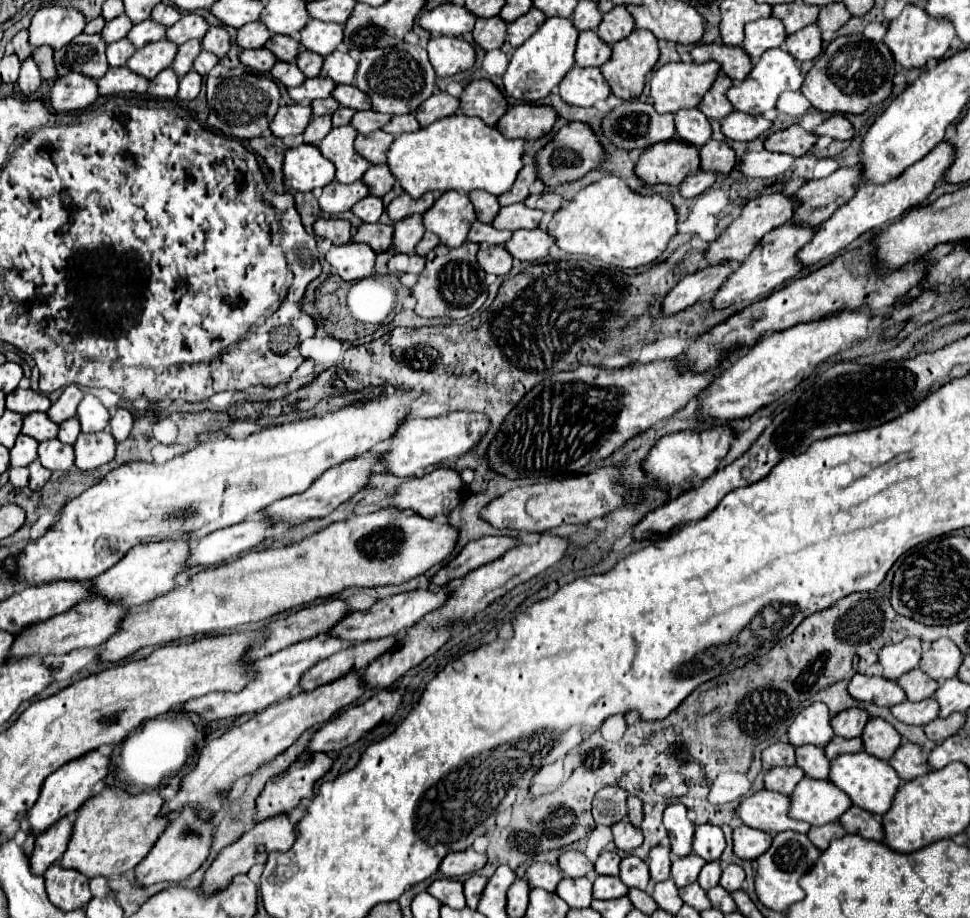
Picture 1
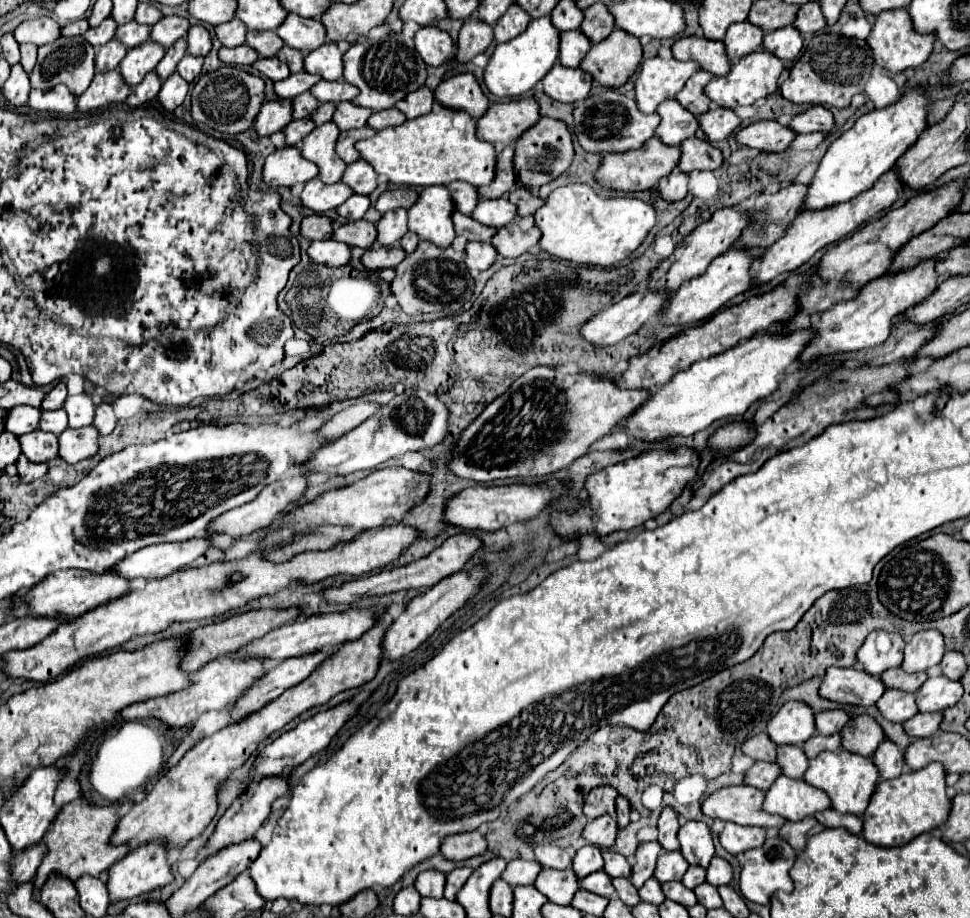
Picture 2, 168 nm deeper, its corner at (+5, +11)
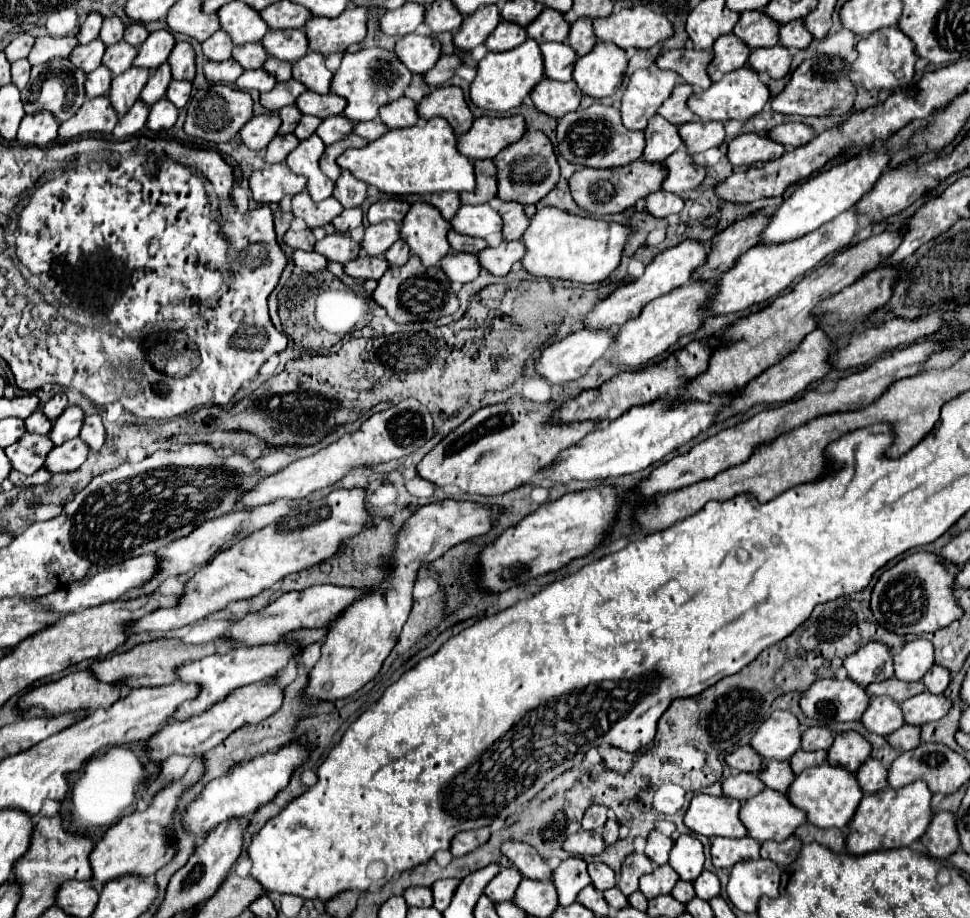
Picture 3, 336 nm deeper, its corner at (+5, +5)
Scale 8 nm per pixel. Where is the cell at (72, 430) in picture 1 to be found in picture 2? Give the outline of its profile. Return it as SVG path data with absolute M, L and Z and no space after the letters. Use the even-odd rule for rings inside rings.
M64 409L42 411L42 421L40 421L40 427L38 427L38 429L60 435L66 427L68 427L68 415L66 415Z

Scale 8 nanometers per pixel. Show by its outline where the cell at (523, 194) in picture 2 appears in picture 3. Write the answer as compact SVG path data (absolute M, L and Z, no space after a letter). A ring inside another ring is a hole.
M502 203L498 213L502 215L504 221L504 229L502 229L504 241L520 239L522 231L526 231L526 223L530 223L530 219L524 213L524 207L520 207L518 203Z

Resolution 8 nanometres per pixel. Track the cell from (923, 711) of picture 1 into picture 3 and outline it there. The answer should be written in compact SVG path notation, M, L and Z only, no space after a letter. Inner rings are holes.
M874 697L860 721L870 733L876 733L882 737L894 733L898 727L904 725L900 705L886 697Z

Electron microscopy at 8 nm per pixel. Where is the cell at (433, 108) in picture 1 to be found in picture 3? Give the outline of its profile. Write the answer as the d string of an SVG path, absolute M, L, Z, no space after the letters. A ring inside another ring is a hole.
M400 97L380 107L380 121L390 129L404 129L418 123L416 103L408 97Z

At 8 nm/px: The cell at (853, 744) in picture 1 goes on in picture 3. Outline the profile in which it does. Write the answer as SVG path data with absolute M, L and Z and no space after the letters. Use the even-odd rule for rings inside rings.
M796 751L790 757L790 767L792 767L794 775L800 775L804 769L822 765L824 761L826 761L826 751Z

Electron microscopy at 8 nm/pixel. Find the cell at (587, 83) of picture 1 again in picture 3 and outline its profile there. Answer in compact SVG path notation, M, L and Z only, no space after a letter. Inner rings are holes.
M542 79L534 87L534 91L530 93L530 99L540 113L546 113L554 119L560 119L562 115L578 109L580 91L578 91L574 81L562 83L562 81Z

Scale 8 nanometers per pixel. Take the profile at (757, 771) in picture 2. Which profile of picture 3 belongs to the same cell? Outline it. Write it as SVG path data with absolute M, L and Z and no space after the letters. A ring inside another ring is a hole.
M734 773L722 781L722 793L726 797L738 799L740 803L754 797L762 789L764 787L762 787L762 783L758 783L758 775L754 775L754 773Z

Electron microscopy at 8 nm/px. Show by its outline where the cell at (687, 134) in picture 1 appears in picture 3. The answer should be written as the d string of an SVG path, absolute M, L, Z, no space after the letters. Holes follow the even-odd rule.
M654 115L644 129L646 135L646 149L642 159L646 163L664 163L668 155L682 147L682 139L678 139L678 127L666 123L660 115Z

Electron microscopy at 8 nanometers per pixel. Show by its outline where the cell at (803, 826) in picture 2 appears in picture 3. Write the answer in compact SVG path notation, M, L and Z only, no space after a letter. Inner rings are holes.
M794 835L788 837L786 841L782 841L782 843L766 841L766 843L760 845L760 857L762 859L772 859L780 867L788 867L798 857L800 847L802 847L802 843Z

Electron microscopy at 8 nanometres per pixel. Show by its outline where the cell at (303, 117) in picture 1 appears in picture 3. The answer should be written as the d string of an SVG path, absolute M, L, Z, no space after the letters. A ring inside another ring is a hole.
M276 113L256 115L256 117L250 119L250 123L246 123L240 129L240 139L244 141L244 145L248 149L262 151L272 141L272 137L276 135L278 127L280 127L280 117Z

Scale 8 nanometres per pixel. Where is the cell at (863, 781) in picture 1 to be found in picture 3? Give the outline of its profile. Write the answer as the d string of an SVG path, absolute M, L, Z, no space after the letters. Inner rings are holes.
M824 763L820 767L810 767L802 771L802 775L796 775L796 779L788 787L786 797L794 807L806 813L806 821L810 825L820 829L832 829L832 827L844 829L850 823L862 799L862 793L858 791L858 783L854 783L854 773L850 771L846 773L842 767L832 767Z

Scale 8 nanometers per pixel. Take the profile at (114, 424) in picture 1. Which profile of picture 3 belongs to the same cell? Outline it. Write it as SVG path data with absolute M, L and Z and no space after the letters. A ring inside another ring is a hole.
M98 413L84 417L80 439L90 447L90 451L98 451L104 445L106 431L104 431L104 425L102 425L102 419Z

